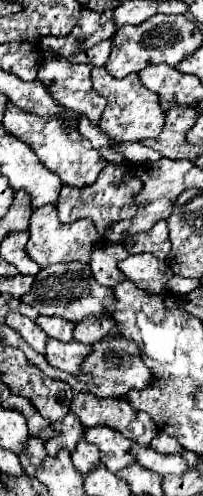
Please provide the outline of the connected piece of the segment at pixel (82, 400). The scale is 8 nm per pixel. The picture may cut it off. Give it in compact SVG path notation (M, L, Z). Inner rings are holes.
M78 392L72 400L70 412L84 428L108 426L140 446L148 446L158 434L154 420L132 408L126 398L96 398L90 392Z

